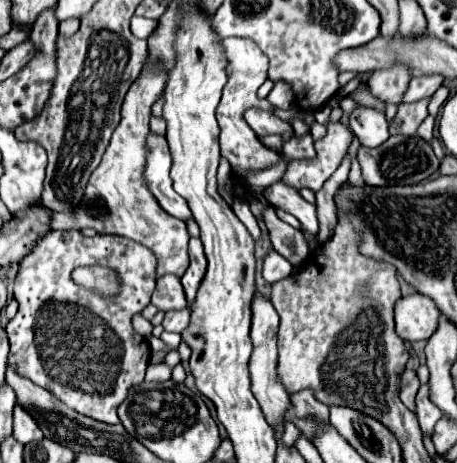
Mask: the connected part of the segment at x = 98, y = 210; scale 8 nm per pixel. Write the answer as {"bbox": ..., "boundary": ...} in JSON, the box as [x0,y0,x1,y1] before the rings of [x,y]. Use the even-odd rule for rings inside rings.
{"bbox":[50,61,190,277],"boundary":[[[158,61],[142,69],[140,77],[128,89],[122,103],[122,119],[112,133],[110,145],[102,157],[102,163],[92,173],[82,205],[76,209],[76,215],[50,213],[50,229],[86,229],[92,227],[98,233],[116,233],[128,237],[136,243],[146,245],[158,259],[158,275],[174,273],[178,277],[190,265],[188,259],[188,229],[186,223],[168,215],[152,197],[144,169],[146,169],[146,137],[150,133],[150,107],[160,99],[166,85],[166,71]],[[88,199],[88,201],[86,201]]]}

